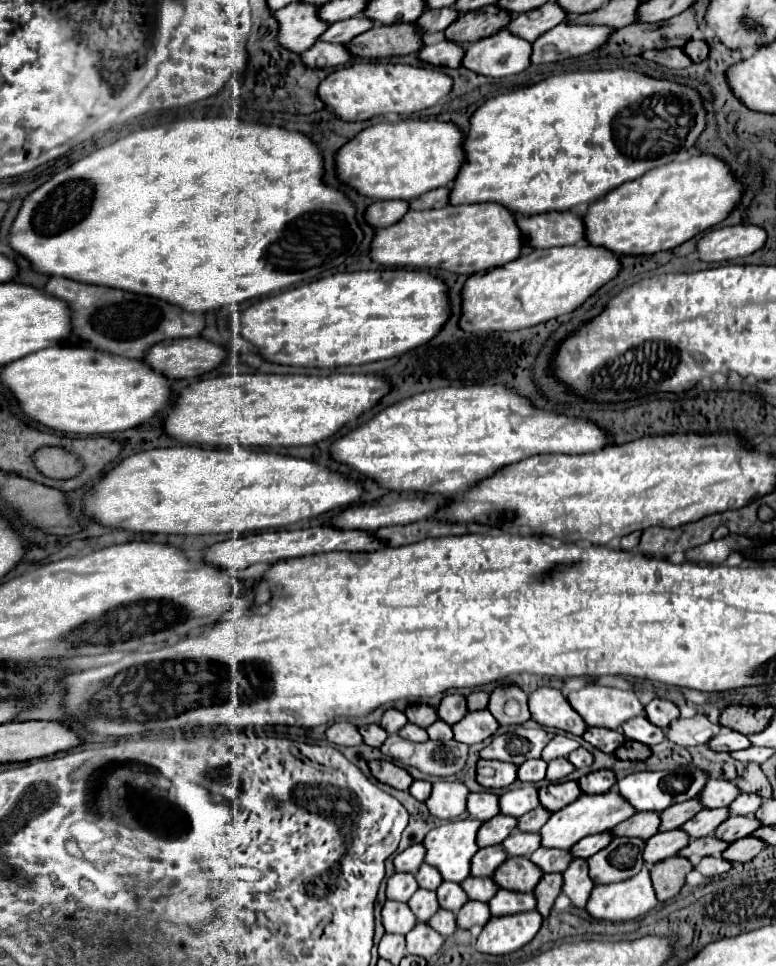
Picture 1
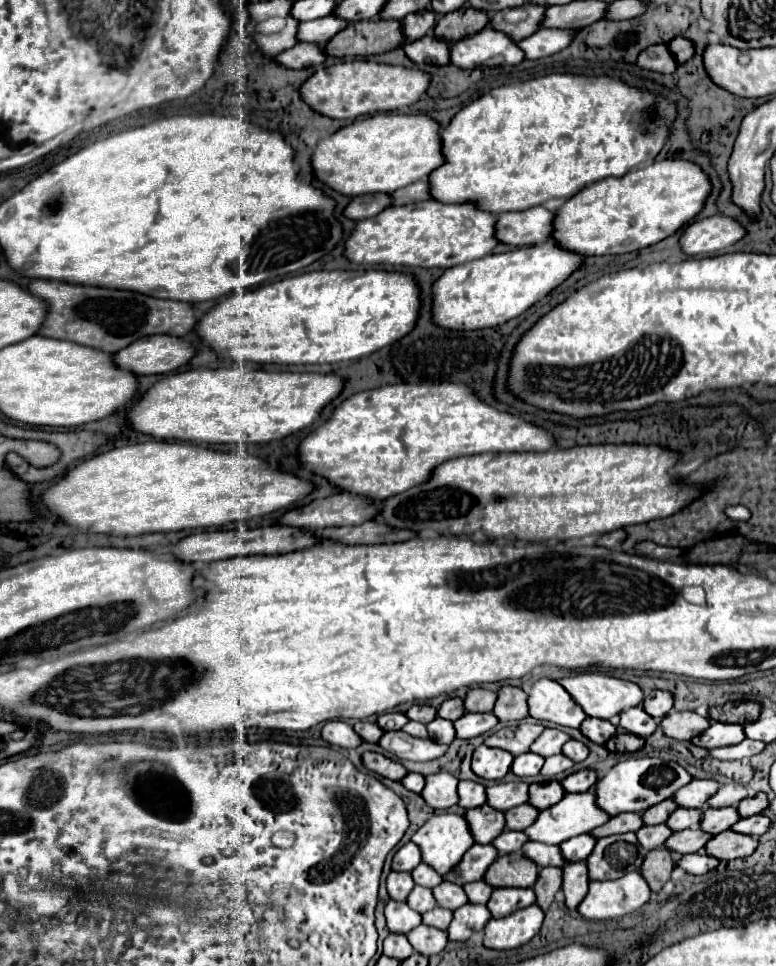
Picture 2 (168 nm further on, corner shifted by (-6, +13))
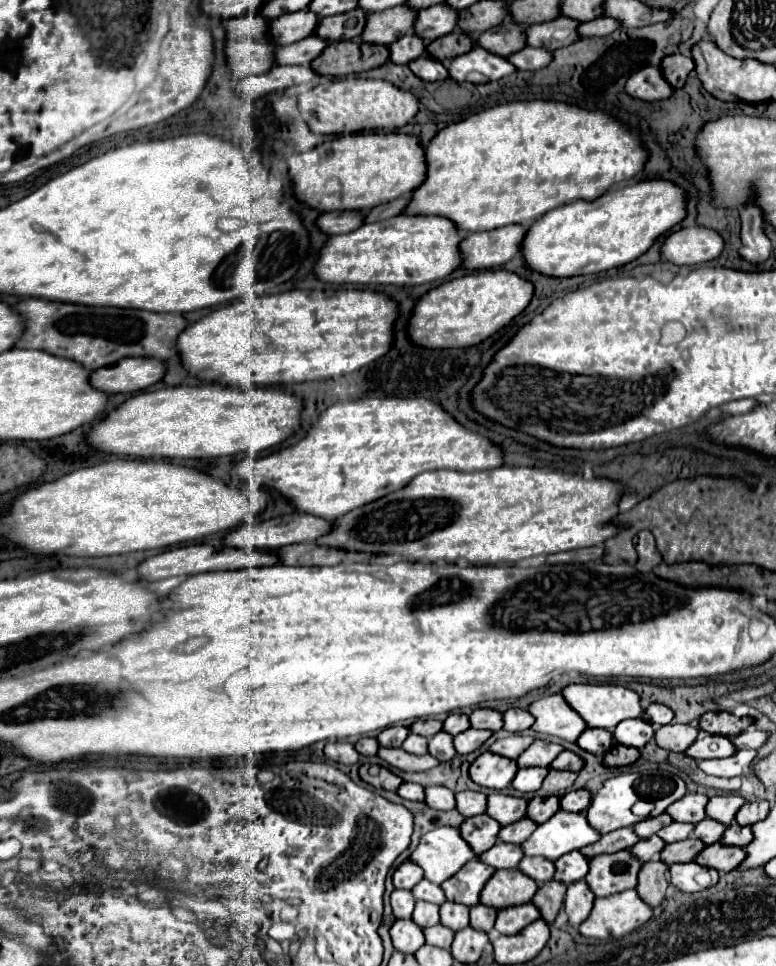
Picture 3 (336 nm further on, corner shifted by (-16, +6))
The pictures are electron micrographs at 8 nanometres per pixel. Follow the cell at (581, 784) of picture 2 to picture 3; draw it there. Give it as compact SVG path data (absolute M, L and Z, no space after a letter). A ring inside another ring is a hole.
M574 789L568 791L562 799L560 799L560 809L564 811L586 811L590 805L590 791L588 789Z

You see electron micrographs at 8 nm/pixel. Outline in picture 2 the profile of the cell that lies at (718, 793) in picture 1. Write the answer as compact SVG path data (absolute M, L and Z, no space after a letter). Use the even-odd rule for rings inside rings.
M692 780L678 792L674 792L672 800L680 808L704 808L706 800L718 790L718 784L714 780Z

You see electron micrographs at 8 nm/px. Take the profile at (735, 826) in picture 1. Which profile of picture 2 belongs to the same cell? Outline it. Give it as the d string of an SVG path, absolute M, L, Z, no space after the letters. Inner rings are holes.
M728 806L728 808L704 808L700 828L704 832L716 836L716 834L728 830L738 820L740 820L740 816L738 816L734 806Z

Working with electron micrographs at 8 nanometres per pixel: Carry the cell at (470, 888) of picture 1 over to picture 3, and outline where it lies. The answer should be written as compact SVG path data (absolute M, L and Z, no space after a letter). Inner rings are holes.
M476 903L470 907L470 925L480 927L482 931L492 933L494 929L494 919L496 919L496 909L484 903Z

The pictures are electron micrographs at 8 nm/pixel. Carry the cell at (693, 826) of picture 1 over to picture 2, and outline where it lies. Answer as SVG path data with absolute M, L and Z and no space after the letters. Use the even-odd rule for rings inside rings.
M678 808L670 814L670 818L666 820L666 826L672 828L674 832L686 830L686 828L700 828L700 818L702 818L702 810Z

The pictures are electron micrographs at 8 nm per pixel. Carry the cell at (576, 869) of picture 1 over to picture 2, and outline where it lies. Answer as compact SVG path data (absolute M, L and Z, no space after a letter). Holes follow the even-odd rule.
M572 862L572 864L566 864L562 870L564 870L562 890L566 896L566 906L570 910L576 910L588 892L590 880L588 880L588 872L586 872L586 864L584 862Z

